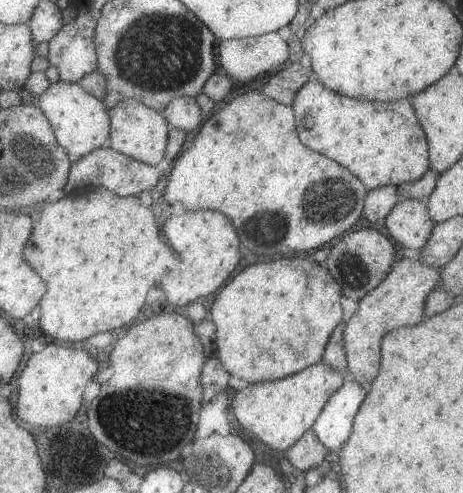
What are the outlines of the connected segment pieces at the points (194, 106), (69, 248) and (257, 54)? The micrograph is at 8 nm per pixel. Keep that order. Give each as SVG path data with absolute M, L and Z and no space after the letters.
M191 96L175 98L163 114L170 122L170 127L182 129L186 133L201 126L201 122L205 122L197 98Z
M104 187L91 188L83 192L67 194L66 197L58 202L46 203L38 222L34 226L34 232L32 233L30 243L28 243L25 248L24 256L29 264L31 264L31 267L48 285L46 296L40 303L42 316L39 320L39 324L42 329L41 331L53 336L55 340L62 342L81 342L81 340L91 338L91 336L97 333L111 332L112 330L117 330L117 328L123 328L123 326L133 325L133 322L135 322L137 316L139 316L139 312L141 312L143 306L145 306L145 300L147 300L149 290L157 286L159 282L162 282L162 278L171 270L171 266L173 266L175 260L177 260L177 258L175 258L175 256L177 256L175 250L169 246L168 242L165 242L165 240L161 238L161 230L159 230L159 226L157 226L157 218L155 218L155 214L153 214L153 210L145 206L137 196L123 197Z
M277 32L259 37L228 39L218 44L218 61L220 69L239 82L255 80L267 72L278 72L290 64L291 50L286 40Z

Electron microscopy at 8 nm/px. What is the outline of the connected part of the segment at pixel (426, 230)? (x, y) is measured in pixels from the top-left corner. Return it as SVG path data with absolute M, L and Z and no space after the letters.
M408 199L401 200L391 212L386 219L386 228L403 248L421 252L429 243L436 223L426 201Z

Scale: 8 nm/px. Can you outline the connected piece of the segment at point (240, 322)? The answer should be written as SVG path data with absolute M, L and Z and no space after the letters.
M275 256L275 258L261 260L261 262L257 264L247 266L239 275L233 278L231 284L227 284L227 286L219 292L219 296L215 298L208 313L208 318L210 318L212 322L215 322L215 325L218 327L218 358L223 362L225 369L233 377L244 379L249 384L285 379L311 366L320 364L324 360L324 355L327 346L330 344L331 336L334 335L339 324L343 323L343 304L341 304L341 298L343 298L343 296L342 286L331 276L330 270L328 268L323 268L323 266L317 264L317 262L309 262L307 258L295 258L295 256L293 256L293 258L277 258L277 256Z

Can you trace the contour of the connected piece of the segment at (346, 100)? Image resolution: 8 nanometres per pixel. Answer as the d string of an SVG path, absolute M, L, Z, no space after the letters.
M316 79L299 90L292 108L296 113L300 140L309 149L322 153L350 169L369 190L422 180L432 168L430 142L419 121L412 99L391 103L358 100L333 92L321 80Z

